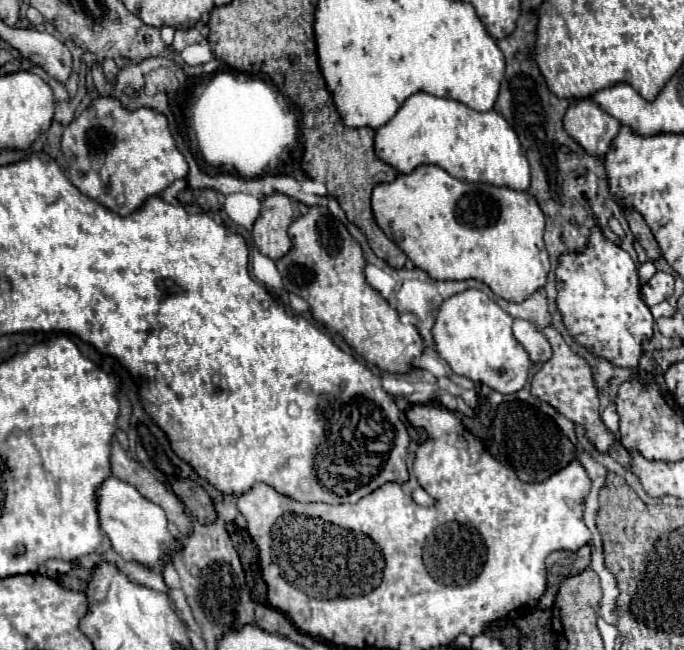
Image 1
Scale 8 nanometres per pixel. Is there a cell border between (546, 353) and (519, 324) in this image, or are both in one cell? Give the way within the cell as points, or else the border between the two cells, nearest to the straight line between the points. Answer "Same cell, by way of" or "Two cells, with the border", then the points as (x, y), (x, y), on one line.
Same cell, by way of (547, 349), (526, 339)

